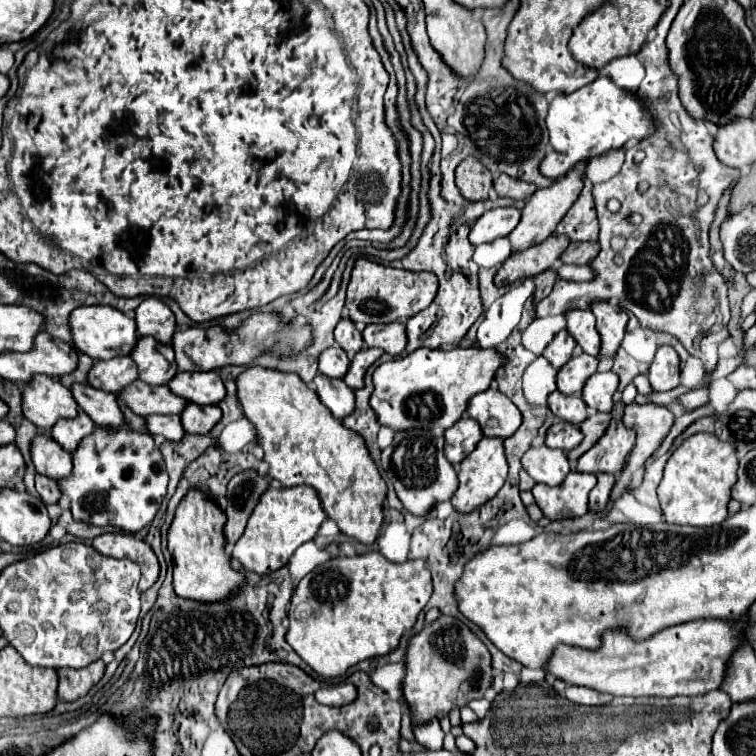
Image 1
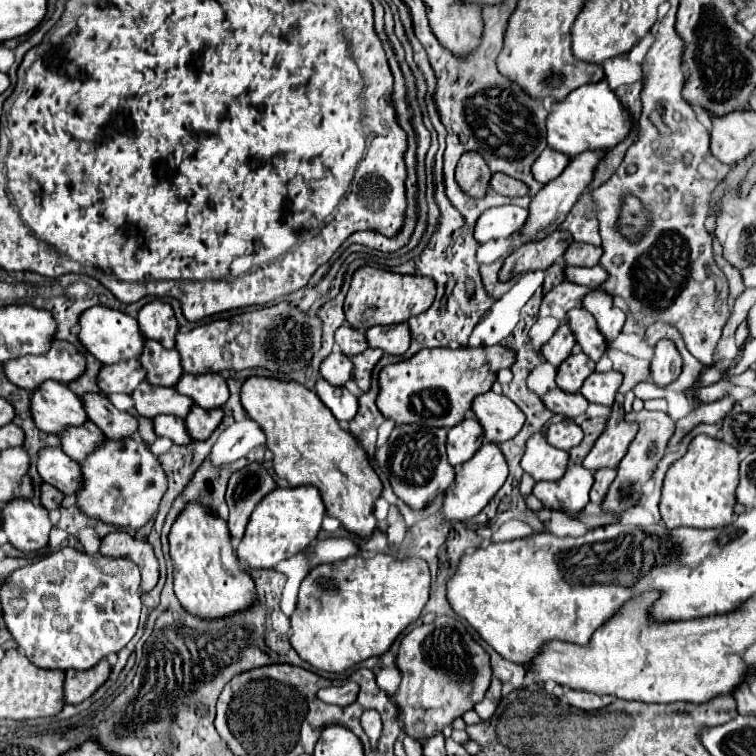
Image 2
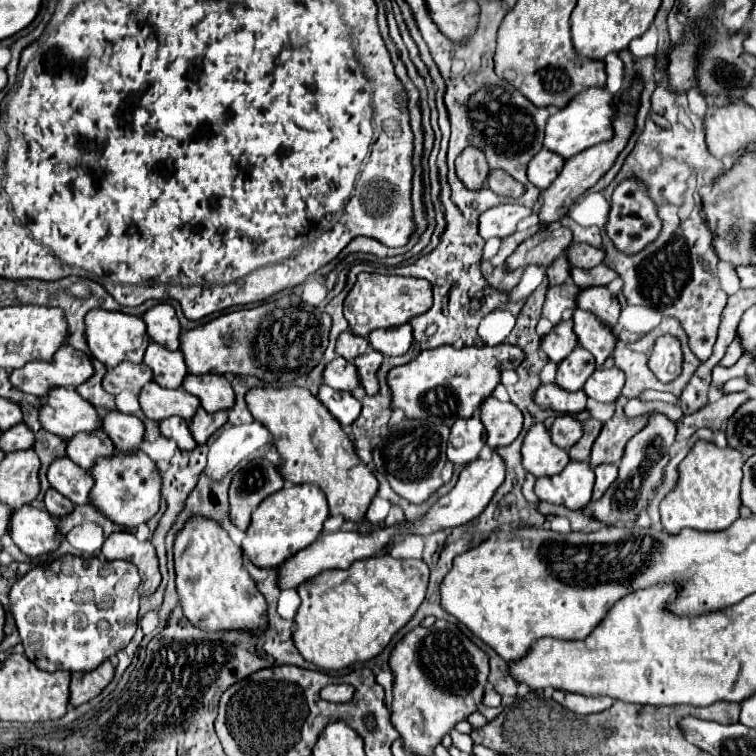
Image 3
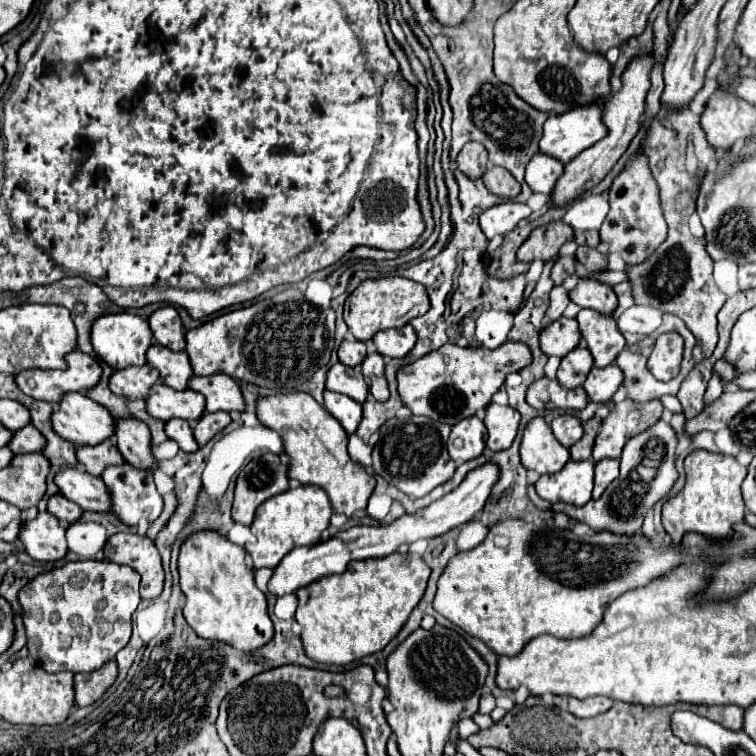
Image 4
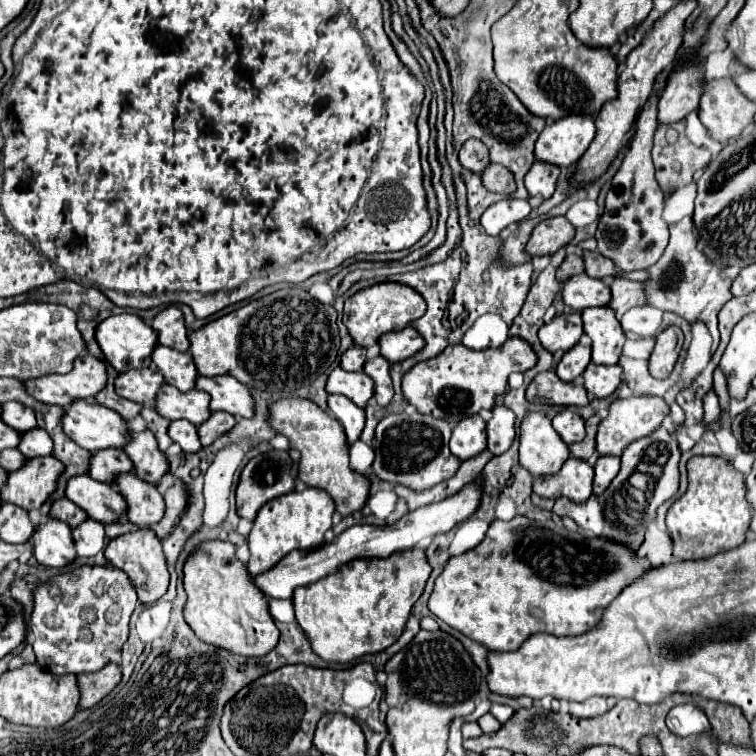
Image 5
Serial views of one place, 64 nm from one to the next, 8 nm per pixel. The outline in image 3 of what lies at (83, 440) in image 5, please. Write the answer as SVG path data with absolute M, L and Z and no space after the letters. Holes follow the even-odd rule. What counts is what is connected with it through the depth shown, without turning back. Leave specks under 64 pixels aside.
M74 388L50 390L46 406L40 410L42 426L64 440L70 440L80 432L92 434L94 430L102 430L102 418L96 406L84 400Z

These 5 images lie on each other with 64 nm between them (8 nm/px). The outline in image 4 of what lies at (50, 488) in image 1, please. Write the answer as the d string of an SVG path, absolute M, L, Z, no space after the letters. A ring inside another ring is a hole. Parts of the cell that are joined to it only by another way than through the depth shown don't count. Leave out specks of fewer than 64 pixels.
M56 494L48 500L48 512L54 514L64 524L74 524L82 518L82 508L70 500L66 500L62 494Z

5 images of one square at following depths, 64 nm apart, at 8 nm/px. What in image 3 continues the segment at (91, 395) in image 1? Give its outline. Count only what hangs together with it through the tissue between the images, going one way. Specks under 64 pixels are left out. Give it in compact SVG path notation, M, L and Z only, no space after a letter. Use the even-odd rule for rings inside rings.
M102 410L102 424L104 432L112 438L116 450L126 454L140 450L140 442L144 440L144 424L140 418L122 412Z

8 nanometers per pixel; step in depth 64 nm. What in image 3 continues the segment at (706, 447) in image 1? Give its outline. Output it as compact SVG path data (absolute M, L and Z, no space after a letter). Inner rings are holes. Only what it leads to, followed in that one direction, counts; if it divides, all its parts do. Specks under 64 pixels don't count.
M696 442L694 448L680 464L678 486L660 502L662 524L668 534L678 534L682 528L718 532L726 530L740 518L740 482L742 482L742 456L734 448L718 448L710 442Z

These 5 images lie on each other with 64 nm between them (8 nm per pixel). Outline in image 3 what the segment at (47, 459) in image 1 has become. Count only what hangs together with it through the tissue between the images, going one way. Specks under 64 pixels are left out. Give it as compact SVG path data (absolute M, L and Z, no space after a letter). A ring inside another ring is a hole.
M58 458L46 472L52 488L56 488L62 496L72 500L74 504L88 506L90 504L90 490L94 486L94 478L78 464L70 462L70 458Z

